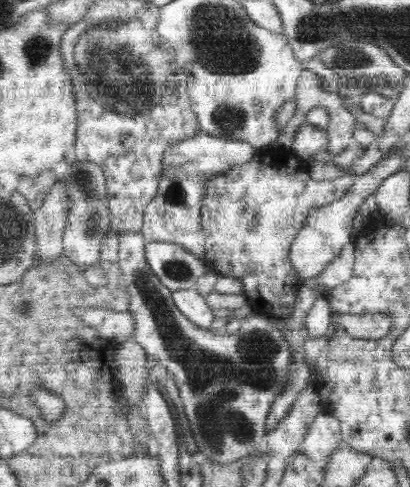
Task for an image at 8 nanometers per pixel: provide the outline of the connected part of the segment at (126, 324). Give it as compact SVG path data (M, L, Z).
M76 307L72 309L72 315L80 323L94 327L105 340L116 344L124 344L135 332L134 315L126 310Z

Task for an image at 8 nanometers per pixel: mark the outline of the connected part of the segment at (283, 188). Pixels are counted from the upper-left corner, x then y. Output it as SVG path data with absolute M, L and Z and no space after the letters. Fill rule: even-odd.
M255 155L246 164L236 164L224 174L206 180L206 196L202 200L201 223L206 235L204 260L218 275L241 280L248 303L256 314L284 319L291 316L293 302L304 282L297 277L289 260L289 250L298 231L304 226L311 208L332 204L342 198L356 182L358 175L342 174L332 180L312 180L304 162L285 156L284 164L264 164Z

